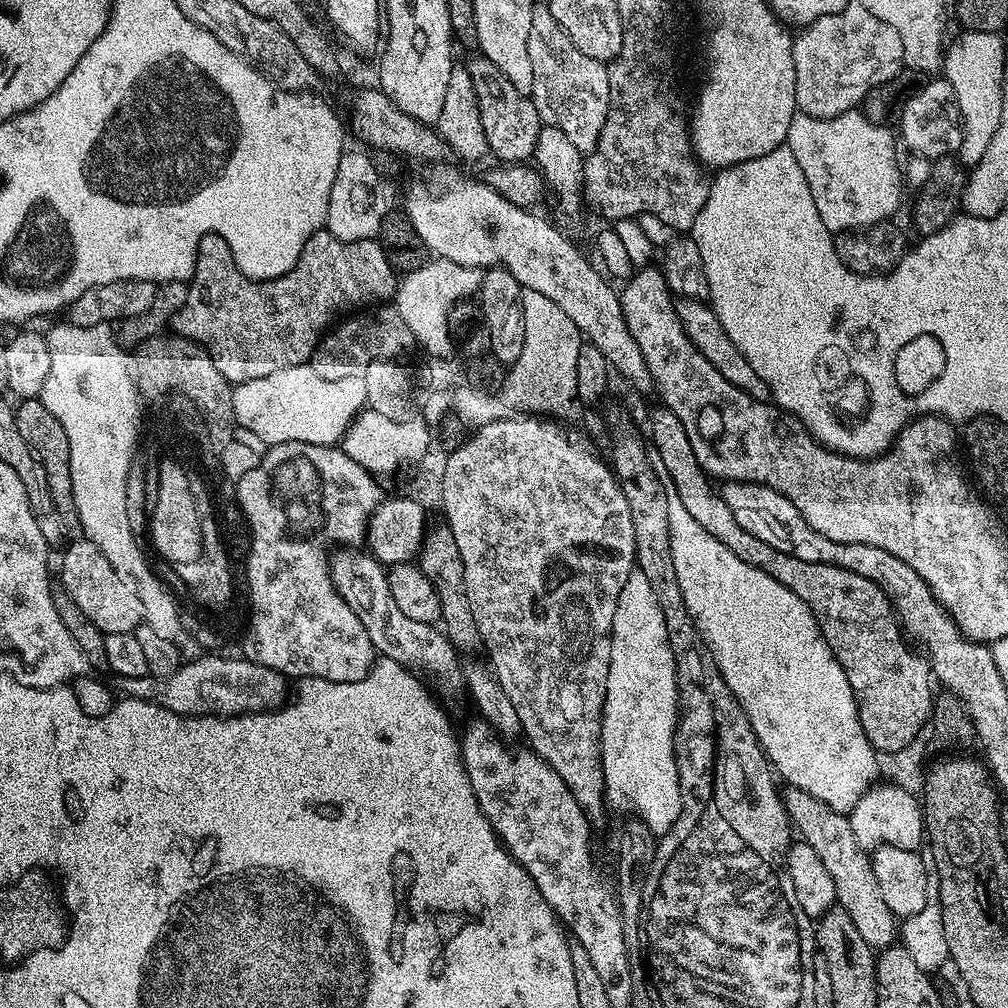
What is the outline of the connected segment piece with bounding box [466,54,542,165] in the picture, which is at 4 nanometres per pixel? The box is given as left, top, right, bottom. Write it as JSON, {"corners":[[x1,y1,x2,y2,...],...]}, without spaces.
{"corners":[[473,54,466,63,470,82,474,82,474,94,478,102,478,118,482,118,482,131,486,134,488,151,505,165,528,162,533,159,536,143,542,127,538,110,527,95,514,90,510,78,490,62,490,58]]}

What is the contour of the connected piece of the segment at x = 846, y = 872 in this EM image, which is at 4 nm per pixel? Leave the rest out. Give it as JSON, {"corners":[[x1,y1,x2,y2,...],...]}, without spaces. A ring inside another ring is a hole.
{"corners":[[789,787,787,791,788,793,783,793,782,799,788,819,799,839,814,846,830,878,834,878,836,904,844,908,846,914,850,914,850,922,854,922,858,934,862,934,864,941,873,950,889,947,898,936,898,918,892,913,890,906,882,902,882,890,878,890,878,878,874,878,869,853,862,846,858,846,858,838,854,838,854,830,847,815,802,790],[894,938,895,940,892,940]]}

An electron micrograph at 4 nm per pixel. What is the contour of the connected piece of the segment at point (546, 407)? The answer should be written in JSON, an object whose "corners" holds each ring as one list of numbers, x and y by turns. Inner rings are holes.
{"corners":[[525,288,522,291,521,304,524,311,530,312,531,318,525,322,525,345,522,354,508,368,512,373,512,380,506,380,508,392,504,392,504,404,516,404,516,414,543,414,549,418,568,418,564,416,570,415,580,400,578,394,578,350,582,343,581,337,576,334,568,336,569,330,573,329,573,320,557,303,546,298,544,294],[533,318,554,320,554,324,539,324]]}

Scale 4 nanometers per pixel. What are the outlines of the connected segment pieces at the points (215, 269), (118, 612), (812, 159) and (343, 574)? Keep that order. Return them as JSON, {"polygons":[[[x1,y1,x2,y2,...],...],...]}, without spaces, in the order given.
{"polygons":[[[321,230,309,238,306,246,302,246,298,262,294,262,285,276,276,280,252,280,236,269,230,246,226,246,221,236,211,232,198,242,196,270,187,281,186,302,182,310,178,310,174,332,176,336,203,347,222,377,235,386,254,378,266,378,266,374,278,374,278,370,296,370,307,365,316,345,333,322,339,321,345,314,391,301,396,295,397,283,398,273,388,261,388,253,379,239,342,242,327,230]],[[79,539,63,549,65,552,60,560,59,583,70,594,70,598,74,598,78,610,82,610,82,614,86,614,86,618,90,618,90,622,94,622,101,632,135,632,144,618,144,607,135,587,121,575,117,565,105,558,104,549,95,539]],[[860,110,843,112,834,118,814,118,797,111,790,122,786,147,794,154,798,166,802,166,806,186,810,186,814,206,818,206,818,218,822,218,822,226,826,226,826,230,834,234,855,232,893,219,902,189,902,164,899,159,896,161,896,144,898,148,897,137,891,127,883,128,870,122]],[[348,546,337,547,328,561,328,577,346,606,350,606,350,610,360,616,362,626,366,626,366,634,370,634,373,648,381,657,396,660,417,673,425,672,426,675,433,676,437,686,444,692,463,689,465,682,462,660,456,657,458,649,449,642,447,635,439,627,406,618,406,614,398,610,394,597,390,595,385,565,375,556,361,552]]]}

